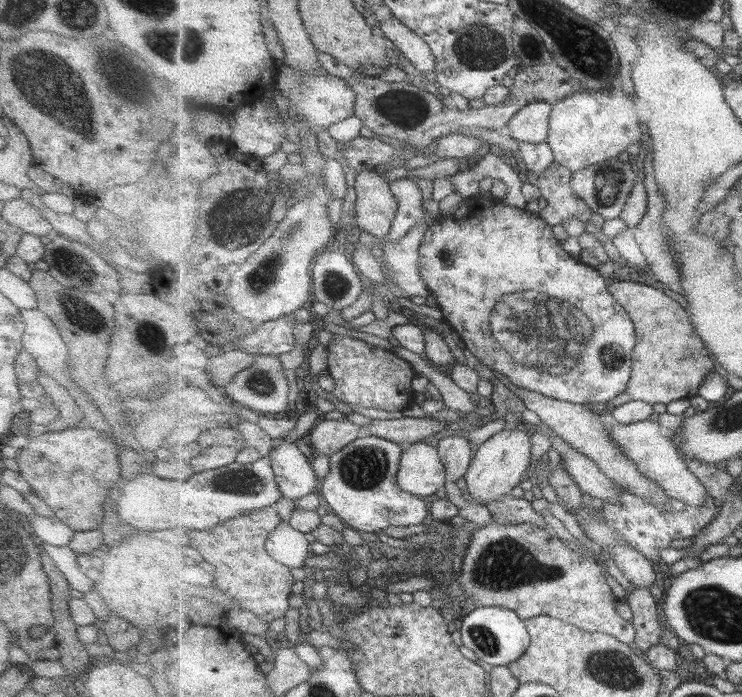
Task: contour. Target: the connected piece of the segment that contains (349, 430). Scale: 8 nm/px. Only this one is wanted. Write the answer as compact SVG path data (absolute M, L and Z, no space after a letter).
M346 417L341 420L320 419L308 433L307 441L315 454L331 458L364 434L363 427L353 424Z

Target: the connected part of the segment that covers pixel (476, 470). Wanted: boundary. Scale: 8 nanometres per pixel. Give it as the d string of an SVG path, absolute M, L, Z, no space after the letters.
M504 429L495 433L477 449L471 468L464 476L467 491L473 493L476 503L488 506L491 501L510 494L515 486L520 486L521 478L528 473L531 465L531 436L526 431Z

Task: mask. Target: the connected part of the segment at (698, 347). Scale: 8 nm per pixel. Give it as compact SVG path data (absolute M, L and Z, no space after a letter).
M618 274L610 282L609 288L611 295L626 309L626 312L630 314L631 320L634 321L637 345L633 355L634 362L632 364L631 381L626 391L609 401L605 405L605 409L612 411L618 406L627 404L627 402L632 400L644 400L649 402L649 404L669 404L673 400L681 400L681 398L689 399L699 395L705 378L710 373L715 373L715 362L709 356L710 352L707 351L707 347L695 331L685 308L660 289L653 288L653 286L645 283L624 279L621 274Z

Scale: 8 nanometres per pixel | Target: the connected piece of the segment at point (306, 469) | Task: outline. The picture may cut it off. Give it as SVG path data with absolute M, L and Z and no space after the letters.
M284 442L270 456L284 498L303 498L317 488L311 460L297 448L296 442Z

